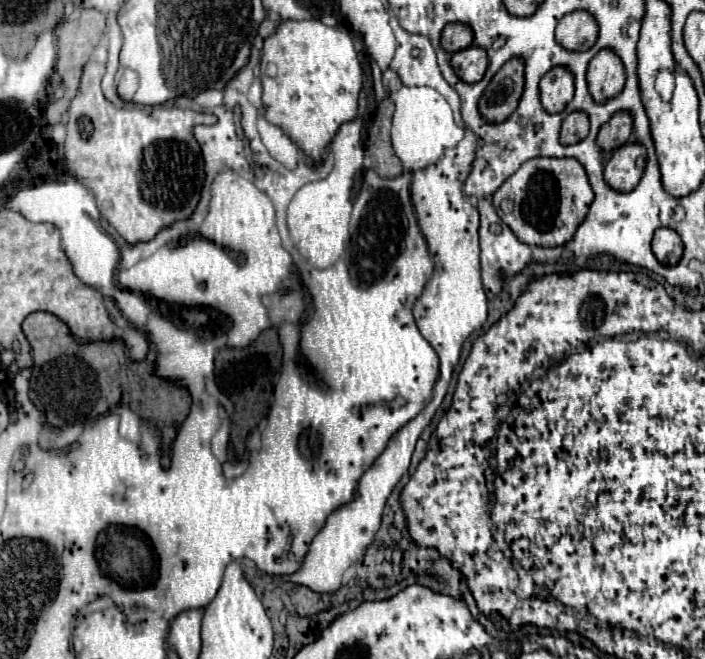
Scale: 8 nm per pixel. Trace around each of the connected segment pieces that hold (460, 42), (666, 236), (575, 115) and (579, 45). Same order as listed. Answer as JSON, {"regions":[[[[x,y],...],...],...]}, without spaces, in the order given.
{"regions":[[[[452,22],[452,24],[446,24],[440,44],[448,54],[454,54],[458,50],[468,48],[472,42],[474,42],[472,28],[462,24],[462,22]]],[[[672,228],[656,230],[656,234],[652,238],[652,252],[660,264],[664,264],[664,266],[678,264],[678,260],[682,256],[682,248],[684,248],[682,240]]],[[[572,112],[566,116],[564,124],[562,124],[562,132],[560,132],[560,142],[562,144],[576,144],[582,138],[588,136],[590,130],[590,120],[586,112]]],[[[588,10],[566,14],[556,26],[556,40],[566,50],[588,50],[598,38],[598,22]]]]}

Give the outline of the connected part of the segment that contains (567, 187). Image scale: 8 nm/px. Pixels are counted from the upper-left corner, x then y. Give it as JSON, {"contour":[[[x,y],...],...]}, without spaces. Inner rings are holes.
{"contour":[[[532,158],[498,188],[494,194],[496,210],[504,198],[514,202],[514,210],[510,216],[502,216],[502,220],[522,242],[538,246],[562,246],[572,238],[578,224],[586,218],[594,192],[584,166],[576,158]]]}

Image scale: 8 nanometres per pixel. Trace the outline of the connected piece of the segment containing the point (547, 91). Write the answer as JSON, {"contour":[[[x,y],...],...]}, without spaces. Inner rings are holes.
{"contour":[[[556,66],[540,80],[540,100],[548,112],[562,112],[574,98],[574,76],[566,66]]]}

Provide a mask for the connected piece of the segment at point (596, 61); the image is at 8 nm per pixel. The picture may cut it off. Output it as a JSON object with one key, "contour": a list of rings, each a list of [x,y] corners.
{"contour":[[[612,48],[600,50],[588,64],[588,88],[596,102],[606,102],[622,92],[626,74],[620,56]]]}

